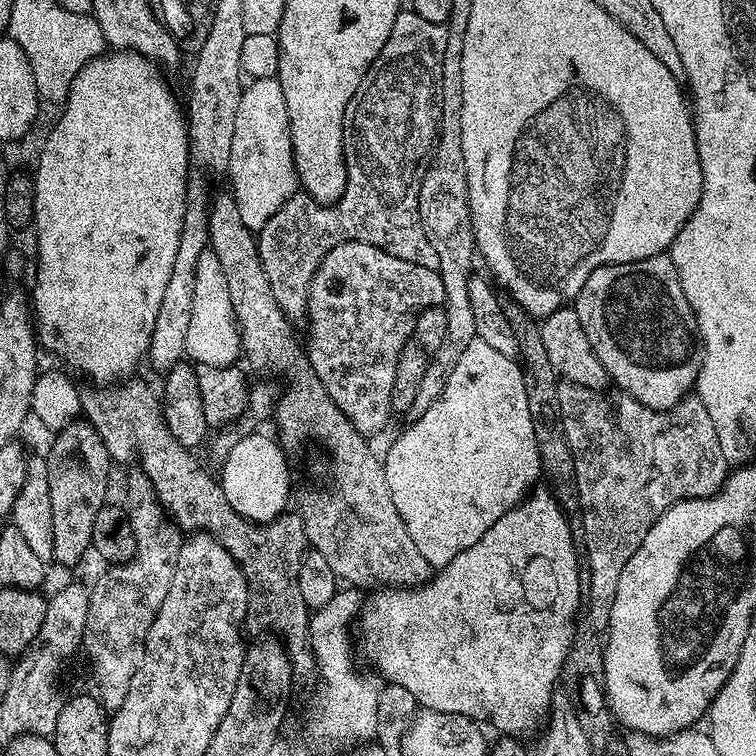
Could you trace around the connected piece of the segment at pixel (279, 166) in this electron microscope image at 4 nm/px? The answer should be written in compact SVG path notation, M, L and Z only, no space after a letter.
M253 79L252 84L243 89L238 102L238 114L234 122L234 146L230 146L230 162L227 175L232 176L230 191L235 196L246 226L258 230L278 214L281 206L298 191L296 163L292 157L292 139L290 138L290 118L286 114L286 98L282 98L282 86L279 79Z

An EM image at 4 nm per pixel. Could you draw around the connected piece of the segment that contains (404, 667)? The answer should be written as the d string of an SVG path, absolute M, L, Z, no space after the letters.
M533 490L524 497L520 503L515 504L474 546L462 550L454 562L439 569L424 584L418 584L415 588L378 588L375 589L363 601L358 617L360 636L358 632L358 648L364 651L364 656L373 664L375 671L389 684L403 686L414 694L417 705L420 708L438 710L442 714L462 714L485 725L494 724L500 734L508 738L523 737L523 732L528 732L536 723L549 715L553 707L552 691L557 691L562 662L566 662L566 654L572 645L572 639L578 627L576 611L582 608L582 560L578 555L578 544L572 541L572 528L568 525L569 513L561 508L555 495L551 491Z

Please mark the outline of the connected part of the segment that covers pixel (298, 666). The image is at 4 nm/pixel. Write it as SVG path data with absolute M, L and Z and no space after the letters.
M128 378L123 382L113 383L108 388L109 392L102 393L93 404L85 403L82 412L87 423L95 426L96 433L102 438L102 442L106 446L108 456L117 465L128 464L135 456L140 459L139 471L147 476L152 488L156 491L157 500L164 505L170 513L171 519L181 529L192 528L188 530L207 532L239 562L240 569L244 571L244 577L248 579L248 610L254 620L256 616L257 626L264 628L260 630L271 630L278 634L284 647L288 649L288 661L292 664L293 673L311 673L315 669L316 659L312 653L312 644L308 641L310 610L302 602L302 594L298 591L298 570L302 567L302 558L305 552L309 551L310 545L299 511L292 510L287 514L275 516L268 524L254 524L245 516L236 513L234 506L230 506L230 502L226 502L223 483L218 482L217 477L215 480L192 457L195 455L189 449L183 448L172 437L168 427L164 425L162 404L157 393L156 396L152 393L152 388L146 381L136 379Z

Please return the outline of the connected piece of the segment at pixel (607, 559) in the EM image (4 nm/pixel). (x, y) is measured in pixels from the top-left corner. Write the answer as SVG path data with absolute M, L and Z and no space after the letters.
M560 380L556 389L560 425L574 458L576 497L580 499L578 519L584 531L582 552L586 557L586 620L593 628L604 630L614 606L614 594L618 594L618 578L622 578L622 569L634 558L634 550L638 550L650 526L680 500L716 495L723 489L730 467L722 456L714 422L710 422L706 406L702 406L700 397L695 394L685 396L672 408L650 410L650 406L642 406L642 402L623 394L617 395L617 400L611 404L603 391L569 380Z

